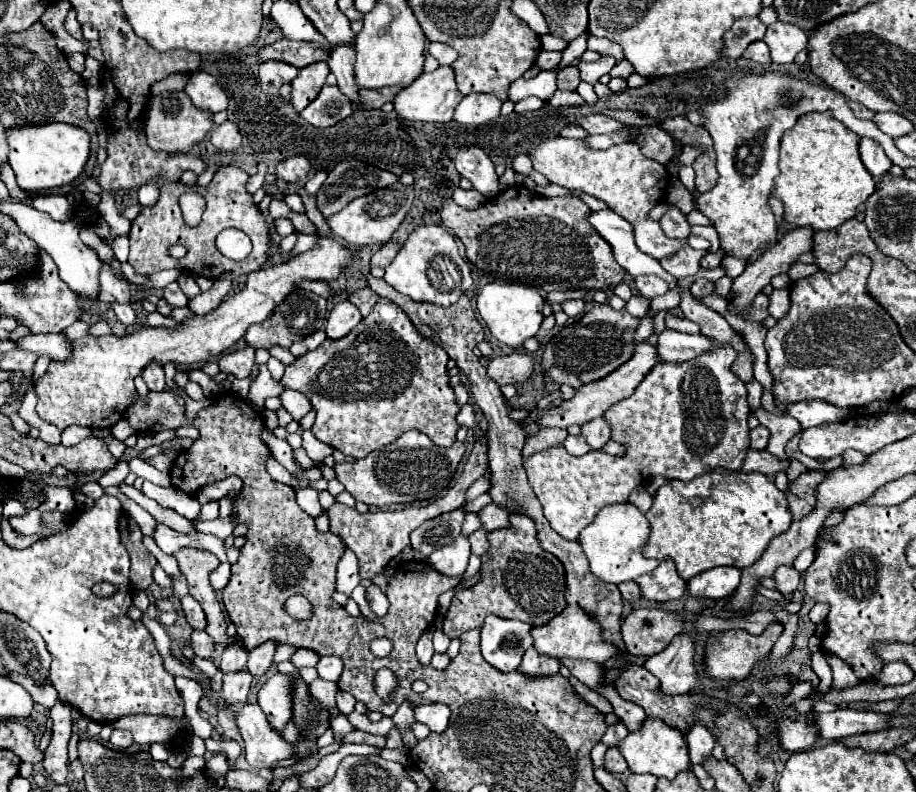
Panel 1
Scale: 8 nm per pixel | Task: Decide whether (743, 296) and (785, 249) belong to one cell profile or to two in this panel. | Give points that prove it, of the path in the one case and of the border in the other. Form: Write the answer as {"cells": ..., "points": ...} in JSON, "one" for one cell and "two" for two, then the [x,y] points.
{"cells":"one","points":[[774,264]]}

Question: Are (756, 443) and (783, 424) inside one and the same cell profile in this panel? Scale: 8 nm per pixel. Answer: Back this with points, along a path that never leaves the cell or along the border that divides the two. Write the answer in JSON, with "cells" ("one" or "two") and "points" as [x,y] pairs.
{"cells":"two","points":[[761,424],[763,424],[769,430],[770,433],[769,442],[767,443],[766,449]]}

